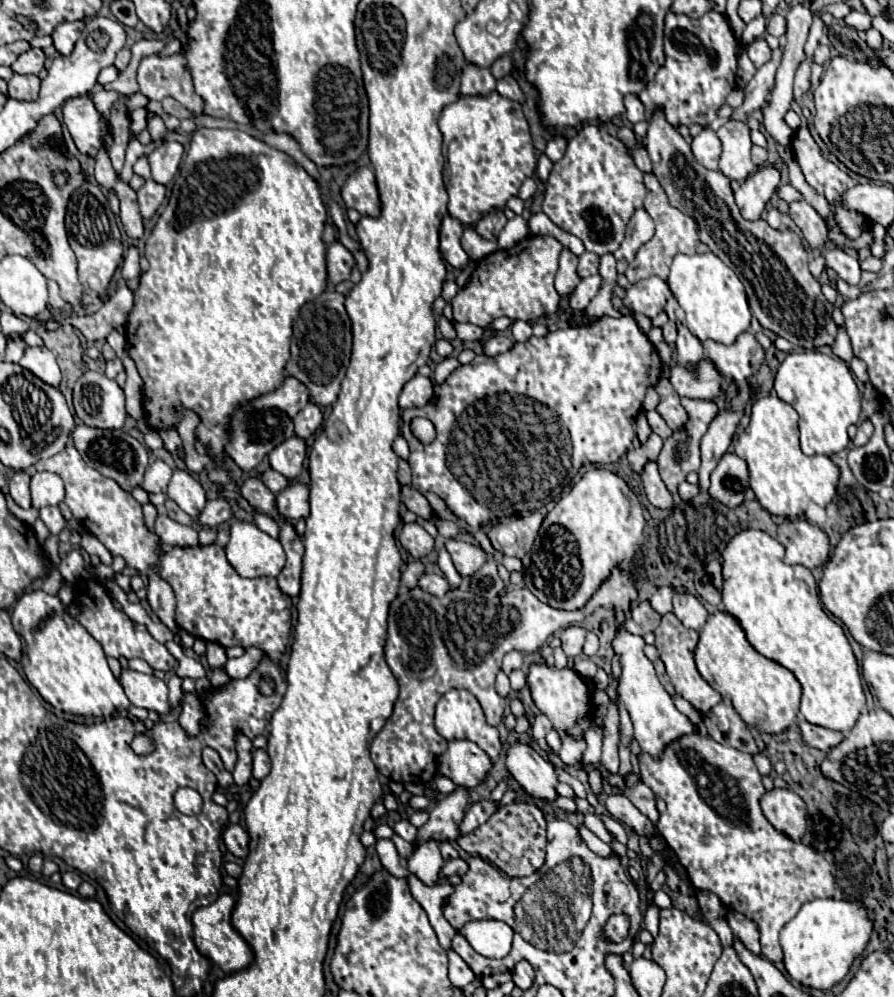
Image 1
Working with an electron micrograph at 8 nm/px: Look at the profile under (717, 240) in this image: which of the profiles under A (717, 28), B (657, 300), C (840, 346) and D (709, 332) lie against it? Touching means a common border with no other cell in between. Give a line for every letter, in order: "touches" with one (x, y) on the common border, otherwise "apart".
A: touches (665, 116)
B: apart
C: touches (835, 336)
D: touches (737, 277)

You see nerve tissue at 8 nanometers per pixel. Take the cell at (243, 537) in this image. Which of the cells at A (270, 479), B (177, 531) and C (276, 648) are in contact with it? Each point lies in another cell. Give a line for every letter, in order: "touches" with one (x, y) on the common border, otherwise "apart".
A: apart
B: apart
C: touches (242, 575)

